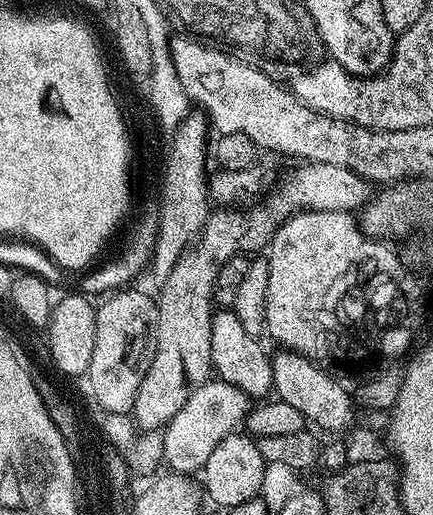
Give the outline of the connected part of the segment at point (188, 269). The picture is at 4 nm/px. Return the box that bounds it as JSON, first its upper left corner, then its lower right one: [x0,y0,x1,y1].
[131,162,373,432]

